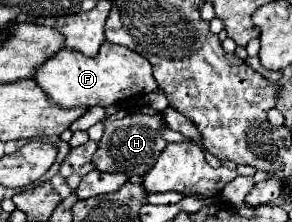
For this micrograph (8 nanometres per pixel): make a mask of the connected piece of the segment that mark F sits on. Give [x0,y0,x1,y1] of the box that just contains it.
[35,41,157,107]

